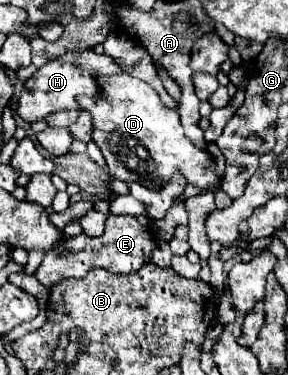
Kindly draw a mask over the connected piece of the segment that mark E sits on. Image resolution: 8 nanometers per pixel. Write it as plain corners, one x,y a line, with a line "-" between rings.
108,214
106,232
102,236
90,238
86,234
80,234
80,236
68,240
68,250
72,250
72,254
66,254
66,256
64,254
62,256
60,254
46,254
42,264
34,272
34,276
40,284
50,288
64,278
84,278
86,272
92,268
106,268
106,270
128,274
128,272
136,272
140,266
144,266
148,262
148,256
150,256
154,246
156,246
154,232
150,228
142,226
134,216

